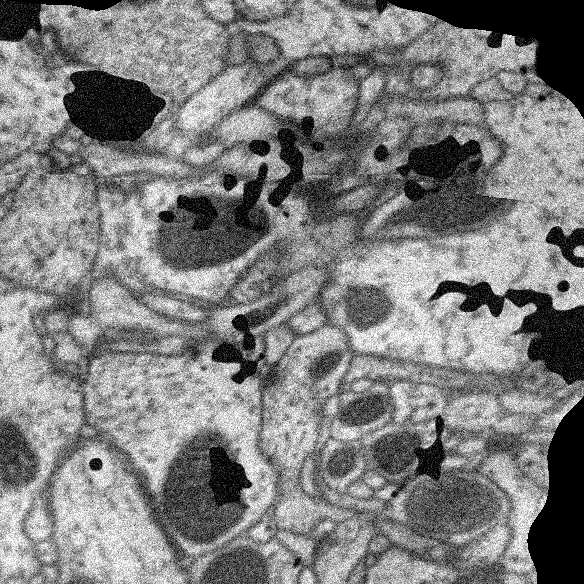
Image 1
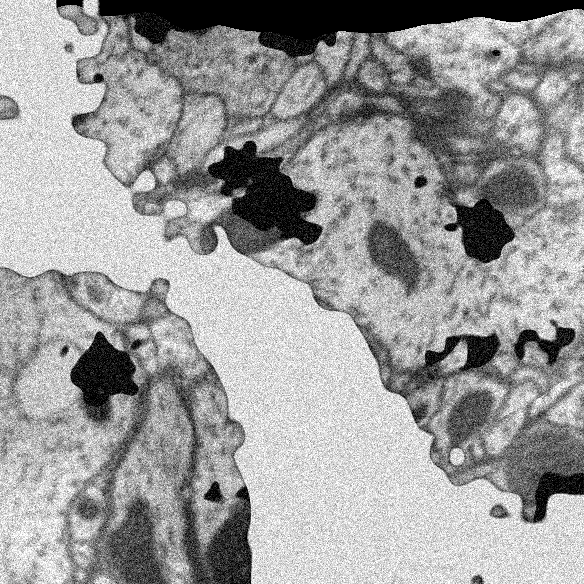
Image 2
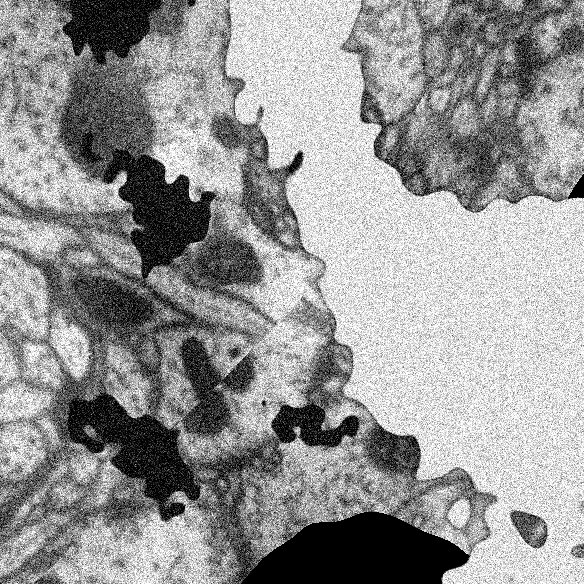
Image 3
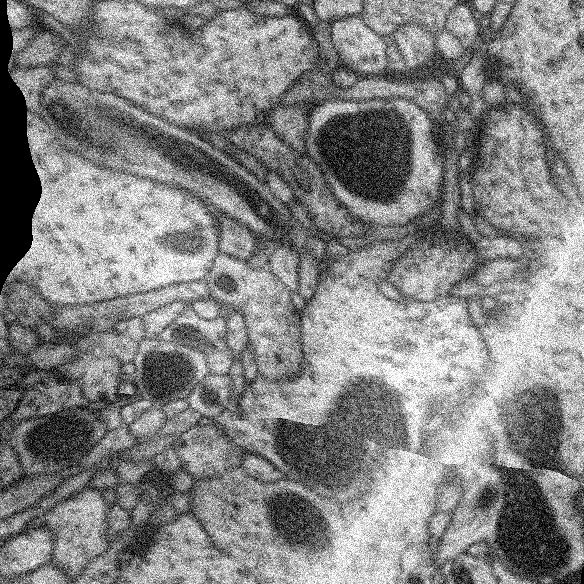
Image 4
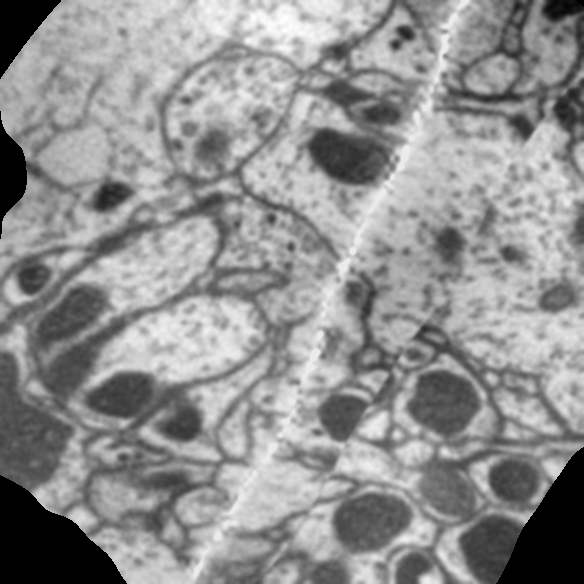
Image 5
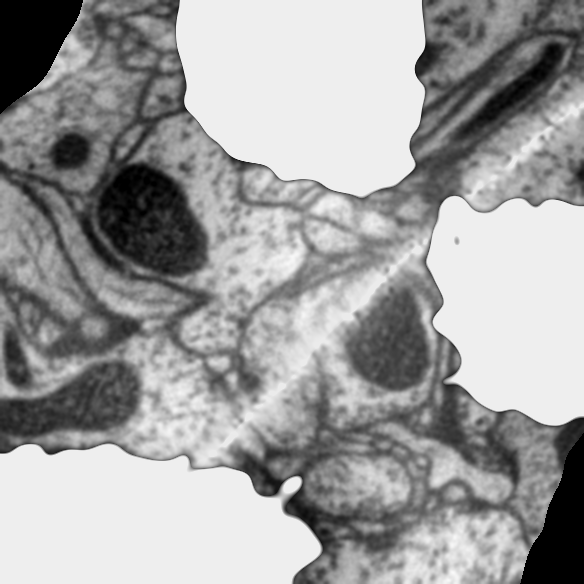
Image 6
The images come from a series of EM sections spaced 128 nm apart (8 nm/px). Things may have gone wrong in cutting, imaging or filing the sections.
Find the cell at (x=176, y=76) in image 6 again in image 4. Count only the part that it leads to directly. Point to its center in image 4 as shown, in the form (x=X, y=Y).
(x=204, y=451)

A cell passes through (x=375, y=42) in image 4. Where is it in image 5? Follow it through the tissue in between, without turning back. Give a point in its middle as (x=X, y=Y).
(x=496, y=76)

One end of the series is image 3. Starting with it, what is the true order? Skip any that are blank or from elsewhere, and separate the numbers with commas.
3, 6, 4, 1, 2, 5

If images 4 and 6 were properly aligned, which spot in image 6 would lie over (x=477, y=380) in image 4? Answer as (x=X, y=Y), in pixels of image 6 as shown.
(x=149, y=340)

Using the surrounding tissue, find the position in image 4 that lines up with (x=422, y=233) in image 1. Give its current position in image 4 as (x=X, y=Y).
(x=148, y=169)

